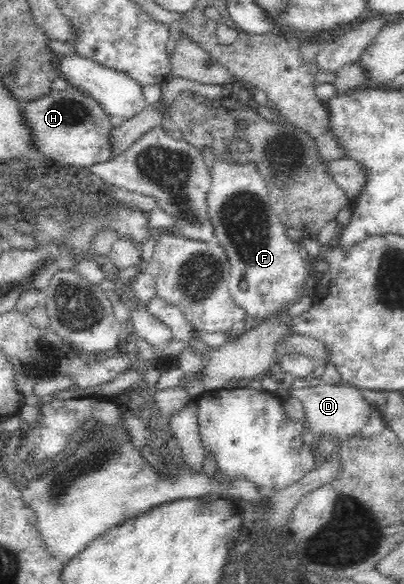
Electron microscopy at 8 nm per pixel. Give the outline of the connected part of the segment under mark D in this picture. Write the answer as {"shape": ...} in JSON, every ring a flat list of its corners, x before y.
{"shape":[[329,383,329,384,316,384,306,388,289,388,289,392,284,392,287,395,292,395,301,401,303,410,305,411,305,420,302,421,304,428,311,429,312,434,320,432,331,432,335,435,337,441,344,440,345,438,352,437,353,435,360,434,362,427,367,424,369,416,376,409,374,404,365,397,365,389,358,386,350,386,348,384]]}

